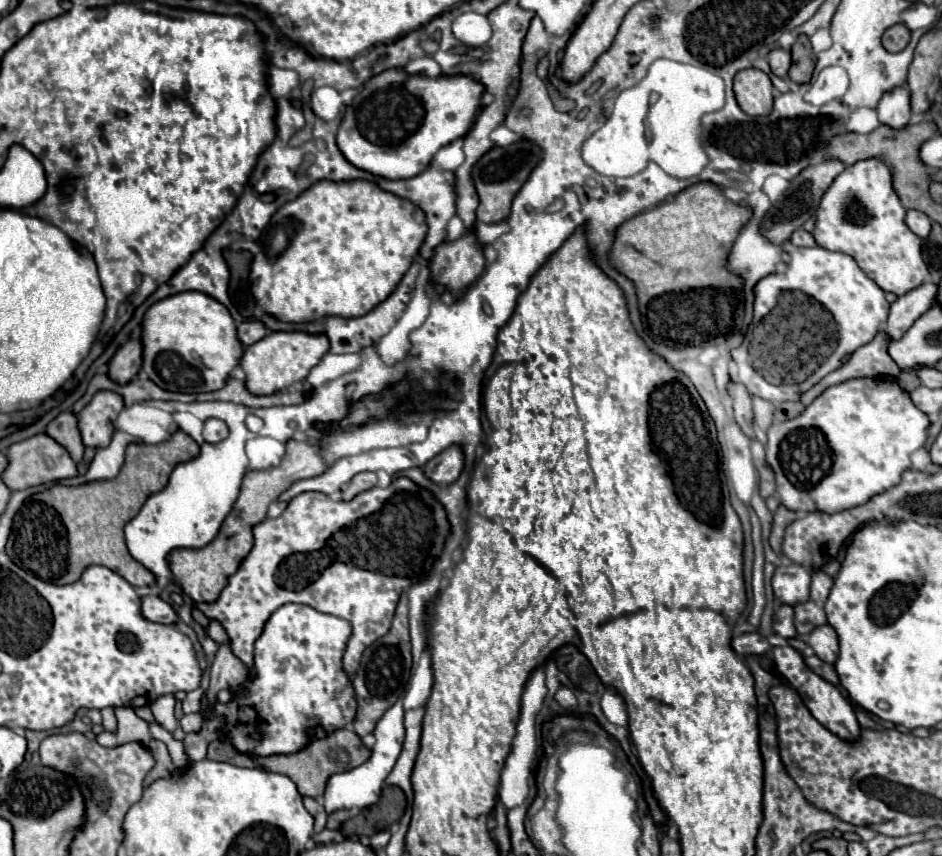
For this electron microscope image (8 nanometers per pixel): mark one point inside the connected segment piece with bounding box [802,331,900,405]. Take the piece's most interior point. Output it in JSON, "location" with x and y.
{"location":[872,360]}

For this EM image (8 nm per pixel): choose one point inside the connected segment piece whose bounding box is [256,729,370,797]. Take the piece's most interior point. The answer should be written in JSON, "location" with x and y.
{"location":[342,750]}

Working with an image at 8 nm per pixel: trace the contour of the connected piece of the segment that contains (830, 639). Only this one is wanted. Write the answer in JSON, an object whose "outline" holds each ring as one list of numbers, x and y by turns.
{"outline":[[824,625,824,627,816,627,810,635,808,635,808,645,814,649,814,653,834,665,836,663,836,657,838,657,838,637,836,637,836,631,830,627,830,625]]}

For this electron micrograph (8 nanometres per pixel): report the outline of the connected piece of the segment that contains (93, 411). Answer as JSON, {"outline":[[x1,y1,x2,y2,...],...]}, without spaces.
{"outline":[[98,391,78,413,78,429,84,447,106,447,114,435,114,419,124,409,122,397,112,391]]}

